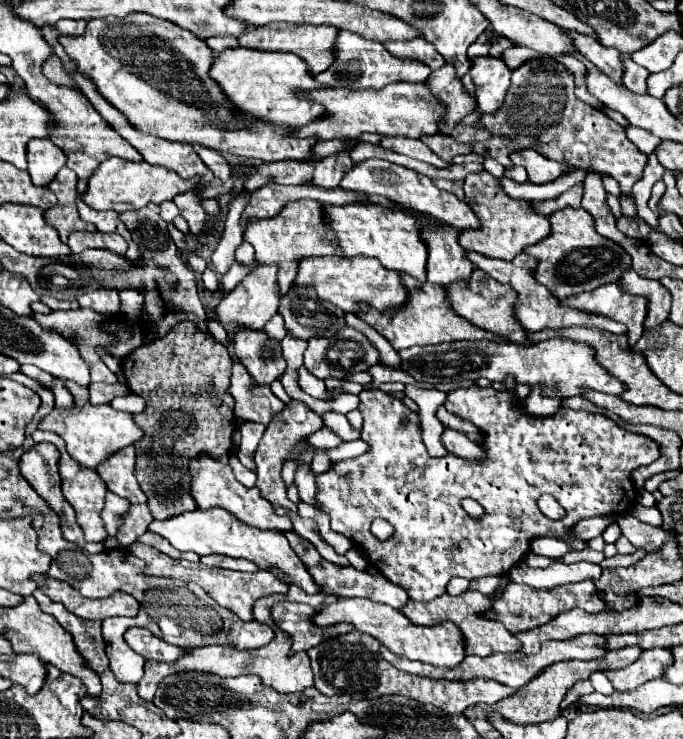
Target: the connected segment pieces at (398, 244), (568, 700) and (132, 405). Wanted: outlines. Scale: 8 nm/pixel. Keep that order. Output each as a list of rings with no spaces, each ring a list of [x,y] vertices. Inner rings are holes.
[[[352,204],[352,206],[324,206],[328,226],[338,236],[338,244],[346,256],[370,256],[380,260],[388,270],[404,272],[420,282],[426,282],[428,248],[420,238],[420,222],[400,210],[380,204]]]
[[[584,680],[584,682],[578,682],[568,694],[566,694],[566,698],[562,700],[562,704],[560,704],[560,710],[564,712],[564,710],[568,710],[568,706],[572,706],[572,702],[578,702],[582,696],[586,696],[586,694],[592,694],[594,692],[594,688],[592,688],[592,684],[588,682],[588,680]]]
[[[136,394],[122,396],[122,398],[114,398],[110,404],[112,404],[116,410],[124,410],[124,412],[132,412],[132,414],[140,414],[140,412],[146,408],[144,398],[136,396]]]

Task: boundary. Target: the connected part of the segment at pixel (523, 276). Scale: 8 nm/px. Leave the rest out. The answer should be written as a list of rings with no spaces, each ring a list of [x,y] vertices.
[[[466,252],[468,260],[484,270],[486,274],[490,274],[494,280],[502,282],[502,284],[510,284],[516,292],[518,292],[518,302],[516,302],[516,318],[518,322],[526,328],[526,330],[532,330],[532,332],[538,332],[538,330],[544,330],[544,328],[552,328],[552,330],[560,330],[560,328],[570,328],[570,326],[590,326],[590,328],[604,328],[612,334],[624,334],[626,332],[626,326],[612,320],[612,318],[606,318],[606,316],[600,316],[600,314],[588,314],[584,310],[574,310],[574,308],[568,308],[568,306],[562,306],[560,300],[546,288],[542,286],[536,278],[534,278],[534,272],[536,272],[536,266],[538,266],[538,260],[528,256],[528,254],[518,254],[514,260],[506,262],[506,260],[498,260],[498,258],[488,258],[488,256],[482,256],[482,254],[476,254],[476,252]]]

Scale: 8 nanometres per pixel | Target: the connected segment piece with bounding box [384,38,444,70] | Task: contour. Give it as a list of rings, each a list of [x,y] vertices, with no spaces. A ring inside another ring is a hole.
[[[416,38],[416,40],[404,40],[404,42],[384,42],[386,50],[390,54],[396,54],[398,58],[416,58],[420,62],[424,62],[426,66],[430,66],[432,70],[438,70],[440,66],[444,66],[444,58],[436,52],[436,48],[424,40],[424,38]]]

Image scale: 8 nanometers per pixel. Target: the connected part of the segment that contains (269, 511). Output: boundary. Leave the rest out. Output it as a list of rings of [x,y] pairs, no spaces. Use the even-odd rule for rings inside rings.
[[[200,458],[194,460],[192,466],[192,498],[196,500],[198,508],[208,510],[208,508],[224,508],[228,510],[234,518],[238,518],[240,522],[260,528],[260,530],[274,530],[274,532],[292,532],[292,522],[288,516],[278,516],[274,512],[274,506],[260,498],[260,492],[256,488],[246,488],[242,486],[234,474],[232,468],[228,464],[220,464],[212,458]]]

